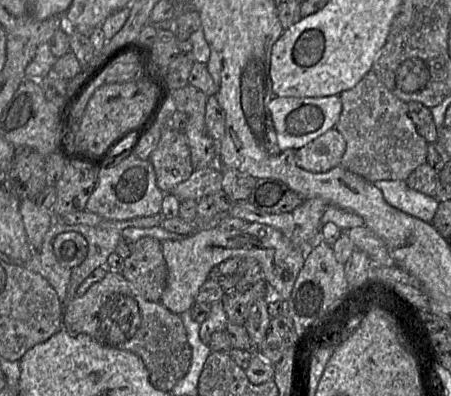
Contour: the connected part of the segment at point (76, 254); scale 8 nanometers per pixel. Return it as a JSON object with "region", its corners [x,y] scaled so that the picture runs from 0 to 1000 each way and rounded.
{"region":[[[173,586],[129,591],[115,614],[129,664],[151,679],[175,672],[193,646],[195,614]]]}

